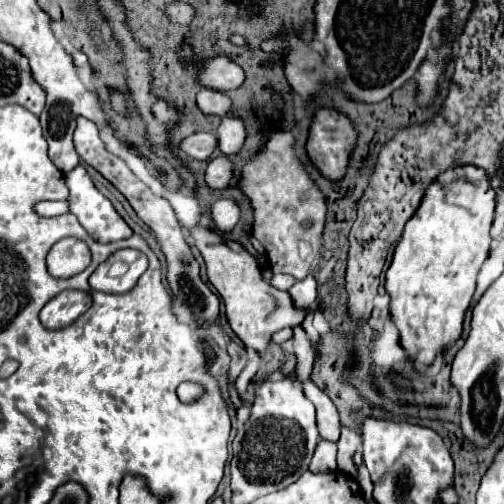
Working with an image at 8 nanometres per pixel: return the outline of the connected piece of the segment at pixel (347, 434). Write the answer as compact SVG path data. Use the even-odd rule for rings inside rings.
M342 428L342 436L338 440L338 470L356 480L358 480L358 468L354 464L354 454L358 446L360 446L360 436L350 428Z

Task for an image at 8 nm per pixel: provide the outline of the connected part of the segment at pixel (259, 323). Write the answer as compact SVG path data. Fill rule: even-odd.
M204 224L192 228L190 234L196 240L200 254L206 260L210 282L214 284L218 294L224 298L228 324L246 348L252 348L260 356L264 356L268 350L270 336L274 332L278 332L282 328L298 326L304 320L304 312L294 308L294 304L286 292L280 292L280 290L272 288L268 282L264 282L264 278L260 274L260 266L238 242L222 240L214 230L210 230Z

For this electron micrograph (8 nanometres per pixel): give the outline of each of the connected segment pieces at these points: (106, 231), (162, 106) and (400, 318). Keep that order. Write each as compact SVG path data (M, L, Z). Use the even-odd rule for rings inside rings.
M76 166L72 172L66 174L66 186L70 190L70 196L68 196L70 212L78 218L78 222L84 226L84 230L96 242L118 242L118 240L124 240L124 238L130 238L132 236L132 228L114 210L112 202L96 190L96 186L94 186L94 182L92 182L92 178L86 172L84 166Z
M158 100L158 102L152 104L152 114L154 114L154 118L158 118L160 122L168 122L168 120L178 118L178 112L172 110L172 108L170 108L166 102L162 102L162 100Z
M462 166L440 174L440 180L426 188L418 212L408 220L402 240L394 250L390 268L386 270L386 292L390 294L390 316L398 328L400 346L408 352L412 362L430 366L440 352L454 344L462 334L466 310L470 308L476 276L488 258L490 226L494 220L494 190L488 184L484 170L476 166Z

